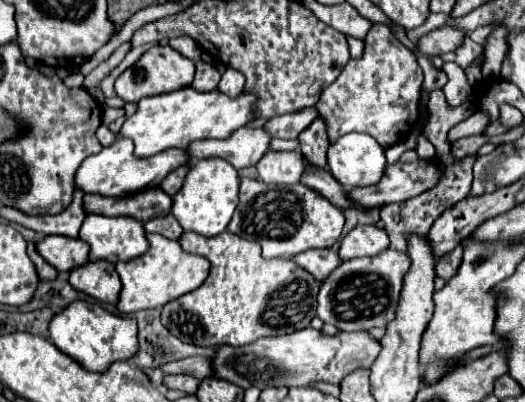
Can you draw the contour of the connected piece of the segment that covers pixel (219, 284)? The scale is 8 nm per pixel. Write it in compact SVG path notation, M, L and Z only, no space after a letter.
M187 231L179 237L179 245L183 251L203 255L211 263L209 277L199 289L169 301L161 309L161 323L183 343L241 347L261 337L279 337L305 329L315 317L315 301L321 285L297 263L289 259L263 259L257 243L229 231L215 237Z

